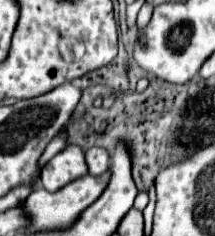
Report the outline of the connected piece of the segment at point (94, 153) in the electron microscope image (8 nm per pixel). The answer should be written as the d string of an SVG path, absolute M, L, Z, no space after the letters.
M90 147L86 151L86 163L92 175L102 175L108 171L110 167L110 157L108 151L104 147Z

